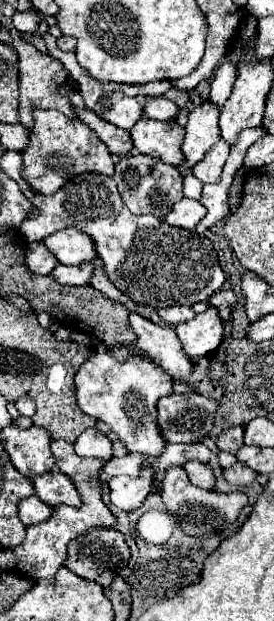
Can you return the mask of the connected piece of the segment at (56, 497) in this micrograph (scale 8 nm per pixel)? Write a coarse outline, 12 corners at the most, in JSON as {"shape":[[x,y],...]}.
{"shape":[[64,473],[32,479],[40,501],[80,507],[80,495]]}

